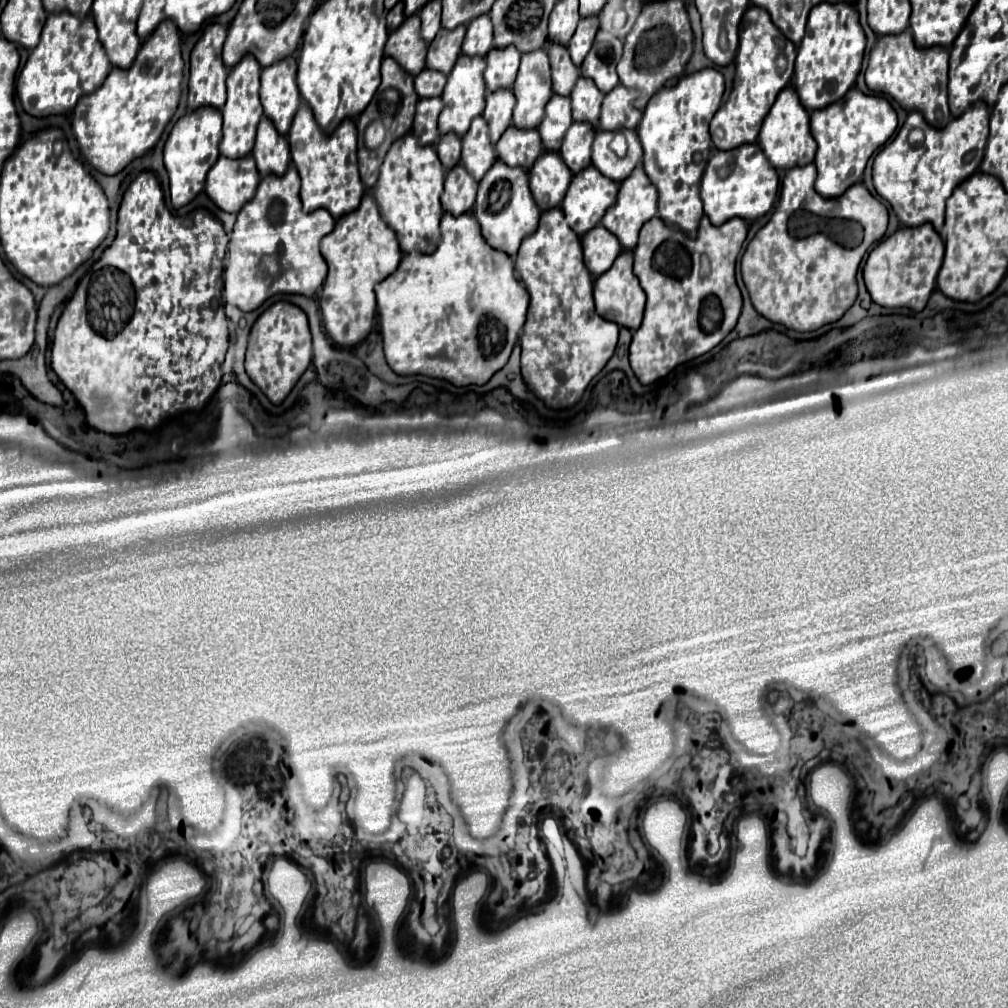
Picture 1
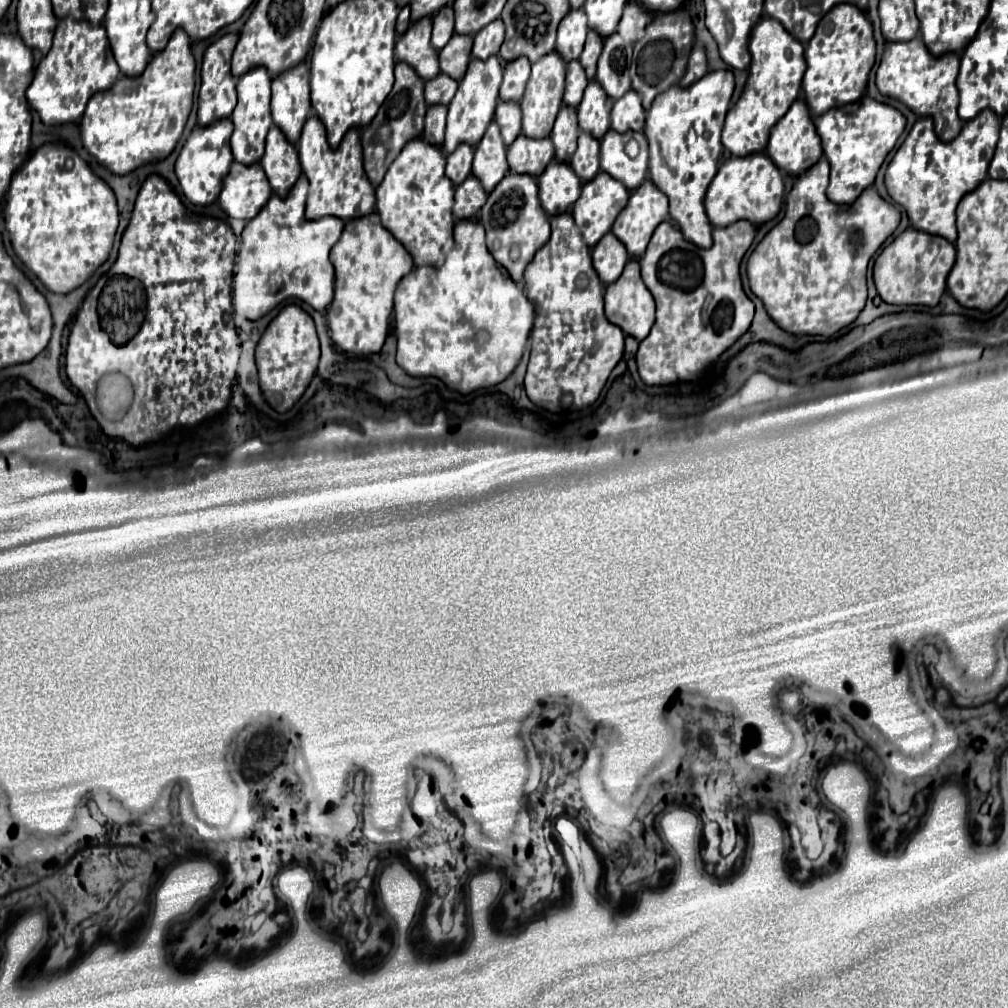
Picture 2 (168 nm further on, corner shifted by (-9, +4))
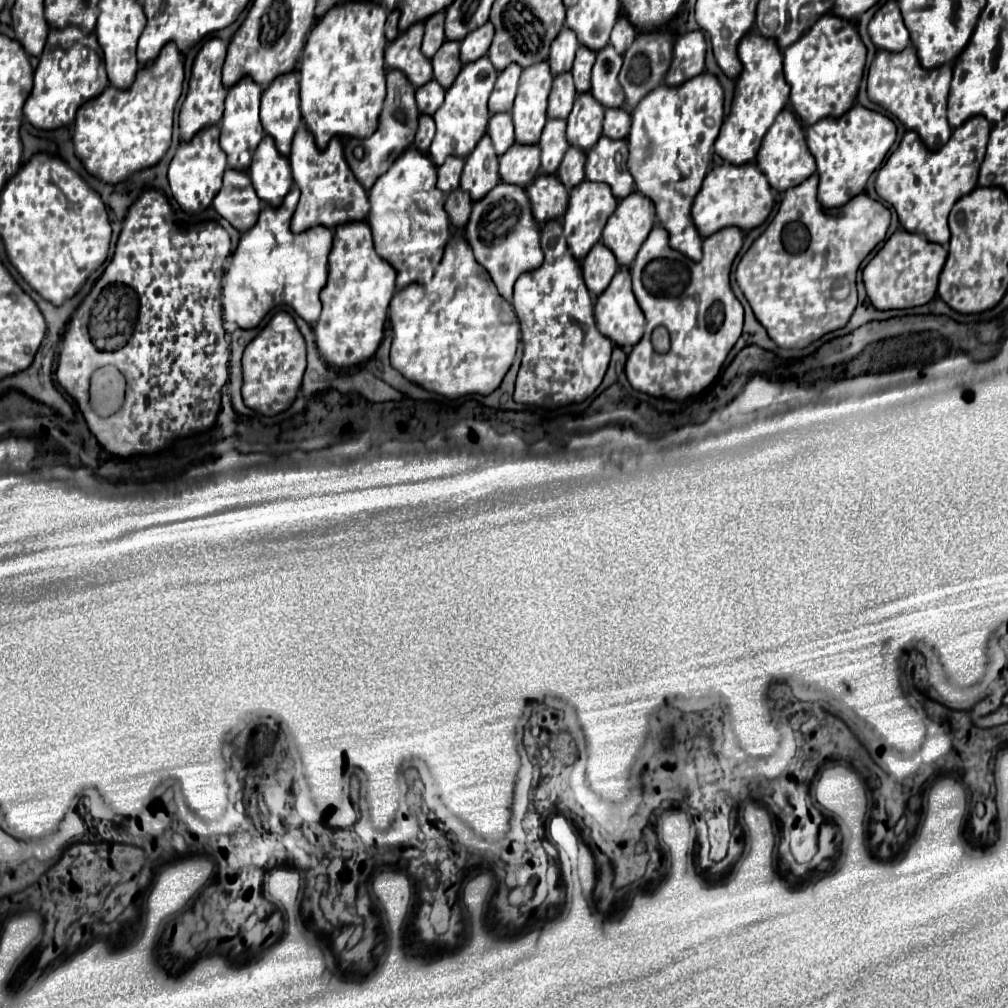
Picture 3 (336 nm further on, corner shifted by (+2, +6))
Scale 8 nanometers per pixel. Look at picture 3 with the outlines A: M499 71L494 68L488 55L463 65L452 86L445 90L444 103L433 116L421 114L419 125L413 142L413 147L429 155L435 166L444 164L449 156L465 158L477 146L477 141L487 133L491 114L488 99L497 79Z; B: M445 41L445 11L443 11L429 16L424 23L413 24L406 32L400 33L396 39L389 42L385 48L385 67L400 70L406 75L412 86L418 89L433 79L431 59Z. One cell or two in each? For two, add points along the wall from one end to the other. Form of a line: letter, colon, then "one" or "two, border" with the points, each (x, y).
A: two, border (433, 116), (434, 134), (428, 148), (429, 154)
B: two, border (424, 23), (420, 49), (430, 59)

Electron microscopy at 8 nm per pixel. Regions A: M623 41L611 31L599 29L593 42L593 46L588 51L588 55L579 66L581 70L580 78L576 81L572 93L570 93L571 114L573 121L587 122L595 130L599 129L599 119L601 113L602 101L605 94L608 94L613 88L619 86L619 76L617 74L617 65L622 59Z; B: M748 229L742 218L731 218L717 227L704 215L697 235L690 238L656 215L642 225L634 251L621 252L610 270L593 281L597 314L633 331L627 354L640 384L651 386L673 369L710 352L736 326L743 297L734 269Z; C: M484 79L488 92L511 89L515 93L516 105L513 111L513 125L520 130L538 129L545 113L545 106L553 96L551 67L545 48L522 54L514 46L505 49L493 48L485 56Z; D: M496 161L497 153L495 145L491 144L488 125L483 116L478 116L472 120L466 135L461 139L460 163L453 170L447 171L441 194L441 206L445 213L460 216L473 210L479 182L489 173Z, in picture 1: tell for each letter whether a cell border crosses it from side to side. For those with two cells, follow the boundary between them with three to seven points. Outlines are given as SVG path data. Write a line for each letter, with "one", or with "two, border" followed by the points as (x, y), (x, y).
A: two, border (580, 75), (588, 77), (604, 94)
B: two, border (633, 251), (632, 270), (646, 296), (640, 324), (633, 331)
C: two, border (522, 54), (517, 71), (512, 88)
D: two, border (460, 162), (469, 173), (478, 183)

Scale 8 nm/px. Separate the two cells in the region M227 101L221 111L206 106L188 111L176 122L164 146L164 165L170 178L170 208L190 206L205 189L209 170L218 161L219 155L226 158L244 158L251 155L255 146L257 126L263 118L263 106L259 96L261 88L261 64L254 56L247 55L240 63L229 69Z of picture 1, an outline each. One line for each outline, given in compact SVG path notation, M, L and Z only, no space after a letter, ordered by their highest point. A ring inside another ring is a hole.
M247 55L240 63L229 69L227 101L221 109L223 116L223 138L218 147L218 154L226 158L244 158L251 155L255 146L257 126L263 118L263 106L259 96L261 88L261 64L254 56Z
M206 106L188 111L176 122L164 146L164 165L170 178L170 208L190 206L205 189L209 170L218 161L218 147L223 138L223 116L216 108Z

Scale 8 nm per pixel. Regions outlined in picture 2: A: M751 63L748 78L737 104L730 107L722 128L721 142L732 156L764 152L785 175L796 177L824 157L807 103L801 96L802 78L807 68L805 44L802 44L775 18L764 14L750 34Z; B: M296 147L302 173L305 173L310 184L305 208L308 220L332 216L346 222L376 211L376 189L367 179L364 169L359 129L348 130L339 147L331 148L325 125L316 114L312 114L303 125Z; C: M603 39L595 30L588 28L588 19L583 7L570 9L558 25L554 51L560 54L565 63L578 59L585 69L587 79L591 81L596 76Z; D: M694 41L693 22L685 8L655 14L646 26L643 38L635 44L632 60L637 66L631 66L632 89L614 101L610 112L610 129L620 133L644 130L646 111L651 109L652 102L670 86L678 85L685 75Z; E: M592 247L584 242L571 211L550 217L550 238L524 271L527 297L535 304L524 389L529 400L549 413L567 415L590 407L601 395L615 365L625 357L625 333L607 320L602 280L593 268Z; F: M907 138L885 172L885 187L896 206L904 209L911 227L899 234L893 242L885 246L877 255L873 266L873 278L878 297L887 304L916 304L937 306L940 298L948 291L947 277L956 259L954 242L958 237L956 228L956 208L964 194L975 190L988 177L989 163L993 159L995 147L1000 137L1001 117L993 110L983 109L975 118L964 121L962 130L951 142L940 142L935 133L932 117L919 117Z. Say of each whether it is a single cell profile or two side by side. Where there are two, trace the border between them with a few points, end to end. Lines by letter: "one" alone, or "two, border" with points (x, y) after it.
A: two, border (799, 96), (772, 126), (764, 151)
B: one
C: two, border (590, 29), (586, 33), (578, 59)
D: two, border (631, 89), (634, 89), (639, 94), (642, 108), (645, 111)
E: one
F: two, border (911, 226), (928, 233), (940, 235), (953, 243)

